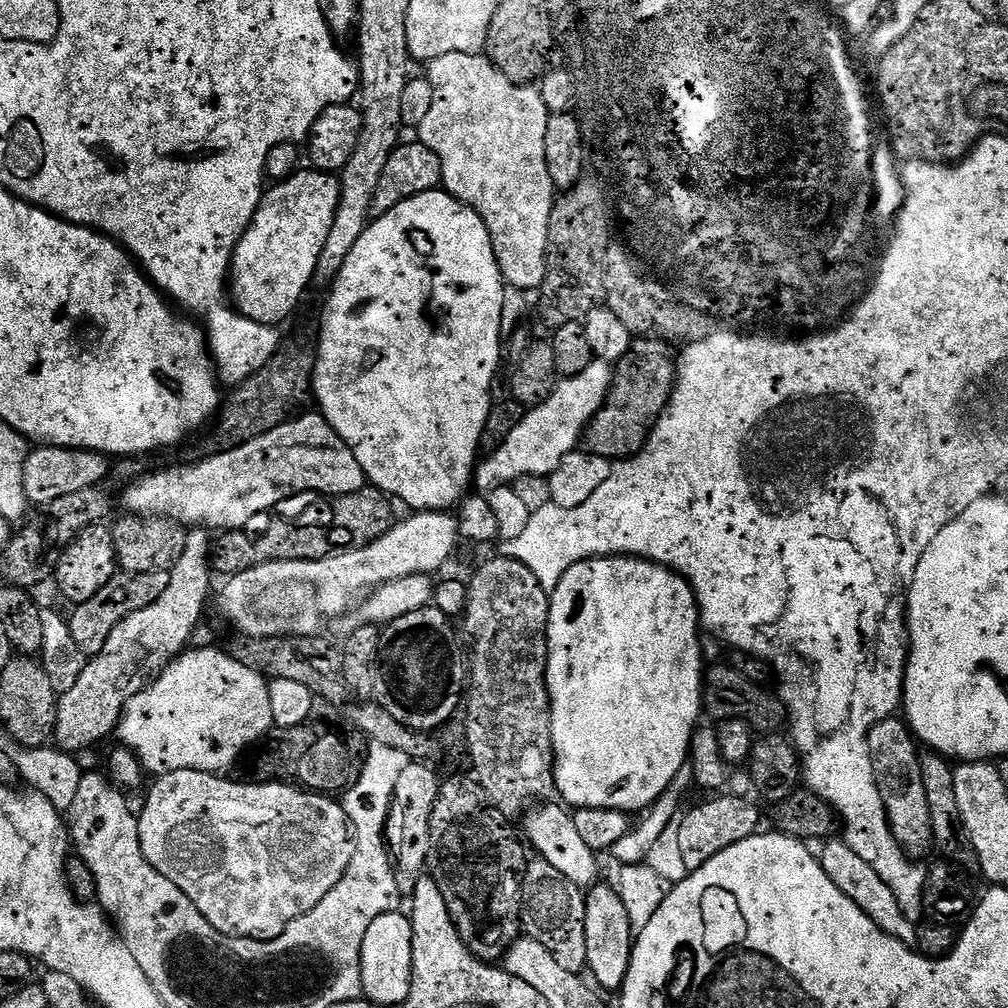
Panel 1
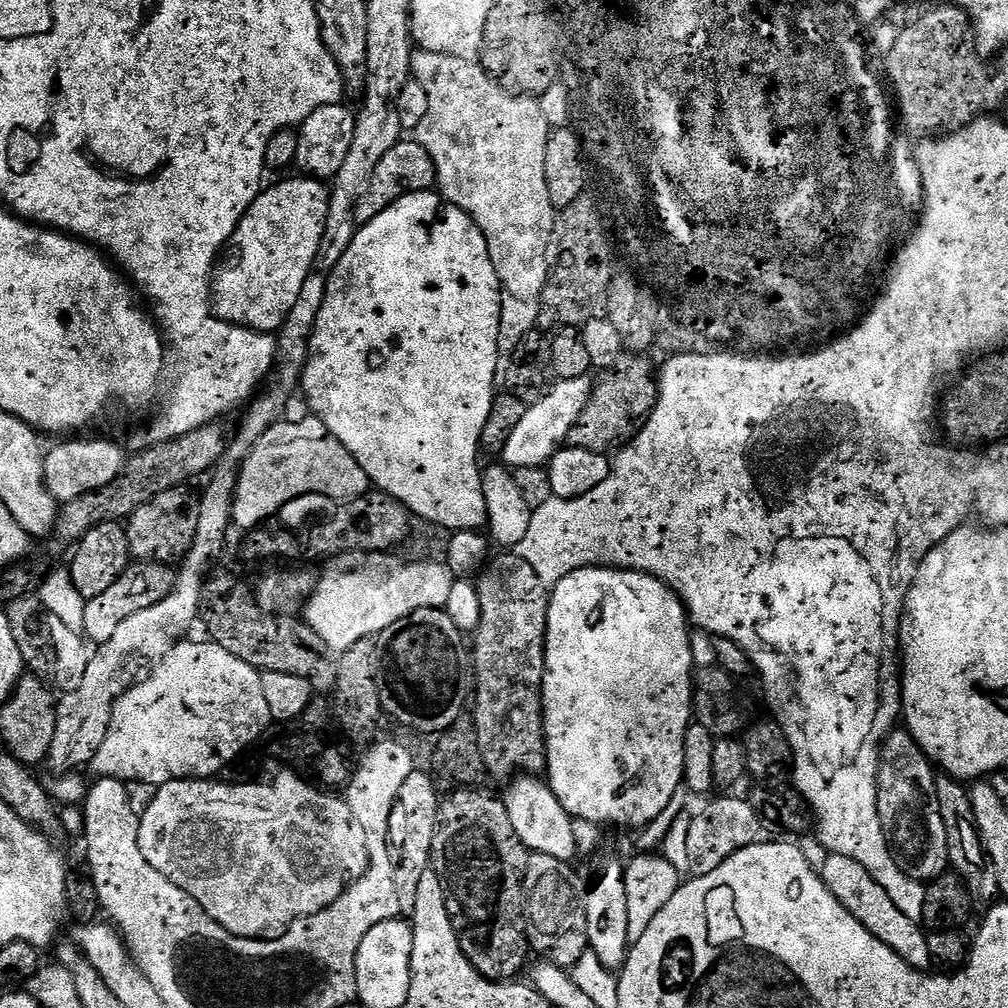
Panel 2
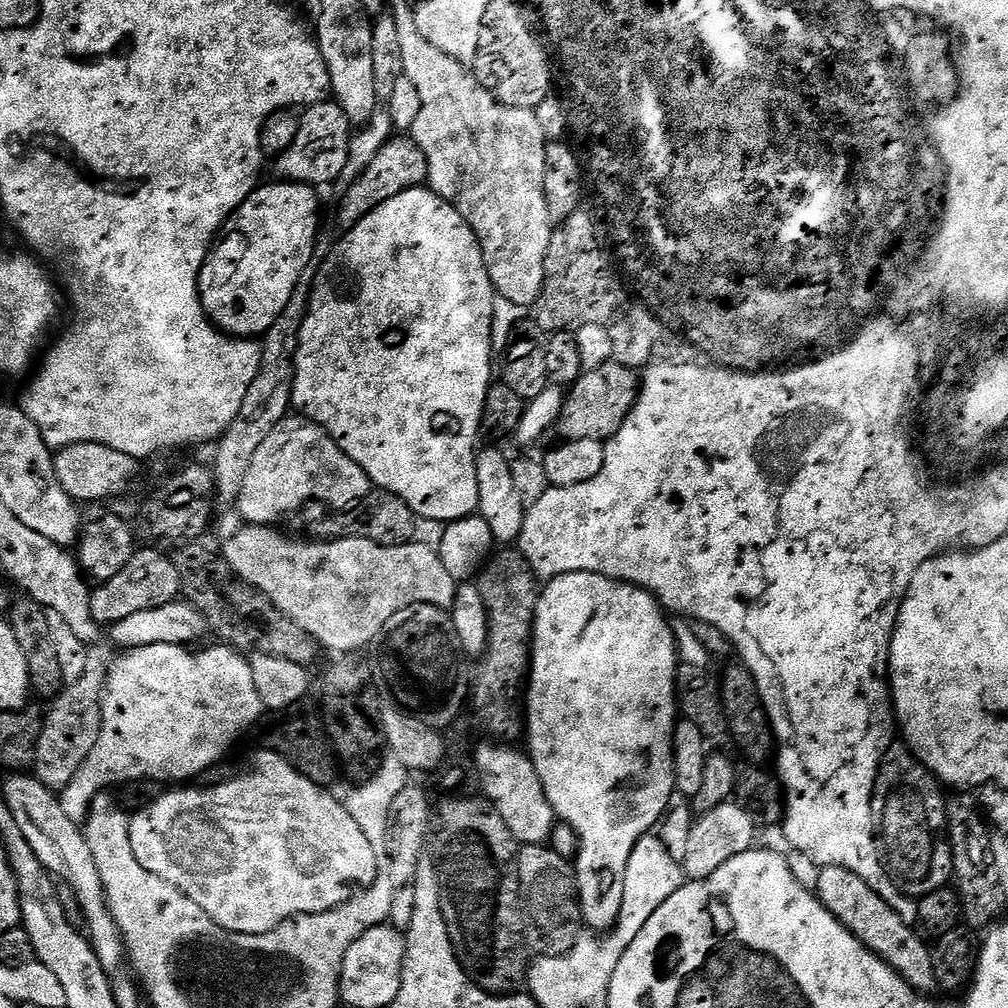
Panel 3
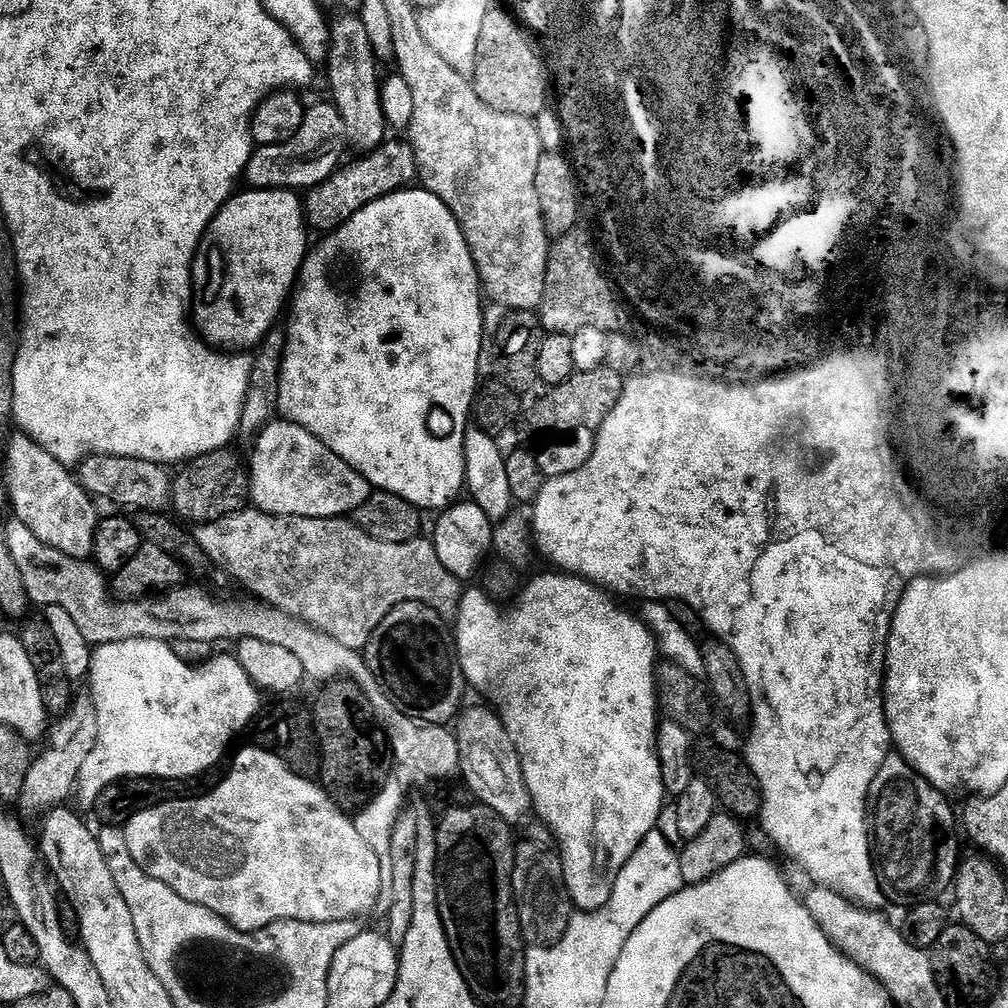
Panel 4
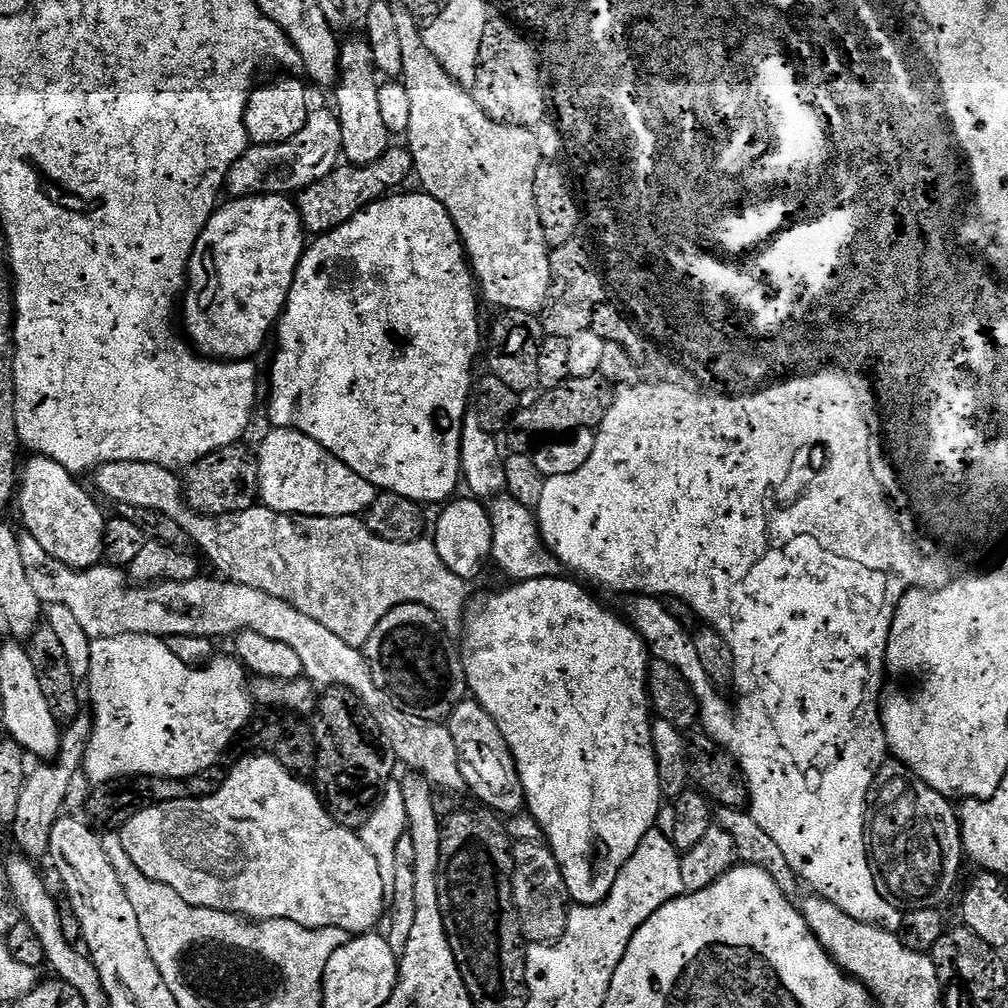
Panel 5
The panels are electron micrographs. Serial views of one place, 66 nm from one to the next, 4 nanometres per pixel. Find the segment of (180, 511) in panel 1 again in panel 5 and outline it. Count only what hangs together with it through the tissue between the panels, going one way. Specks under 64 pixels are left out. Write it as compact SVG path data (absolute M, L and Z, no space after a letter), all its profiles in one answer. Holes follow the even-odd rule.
M273 427L260 444L260 495L263 507L291 516L360 516L368 511L378 490L362 474L354 474L330 450L295 428Z

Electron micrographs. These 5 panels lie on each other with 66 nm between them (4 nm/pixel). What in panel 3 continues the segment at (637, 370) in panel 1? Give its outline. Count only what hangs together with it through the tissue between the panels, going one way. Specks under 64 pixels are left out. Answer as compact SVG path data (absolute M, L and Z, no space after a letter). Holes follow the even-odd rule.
M609 362L598 366L598 370L583 372L567 389L564 397L564 409L560 412L560 419L554 425L554 432L560 435L561 441L581 440L582 438L594 438L601 442L607 442L622 426L622 422L630 414L630 410L636 406L636 398L642 391L641 377L631 367Z

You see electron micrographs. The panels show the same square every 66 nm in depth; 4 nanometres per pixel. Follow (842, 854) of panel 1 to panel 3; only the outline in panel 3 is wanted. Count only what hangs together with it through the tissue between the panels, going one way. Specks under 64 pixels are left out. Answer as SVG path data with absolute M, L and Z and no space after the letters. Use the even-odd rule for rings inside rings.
M824 866L817 872L820 873L816 876L814 895L826 906L826 910L830 910L830 914L834 914L836 921L846 925L862 944L866 945L875 956L886 961L911 988L915 988L921 994L931 993L931 988L937 987L934 966L932 965L932 950L927 943L923 944L925 941L922 939L921 933L900 917L881 896L874 894L874 890L870 890L868 884L862 882L862 878L858 878L850 870L846 870L842 866Z

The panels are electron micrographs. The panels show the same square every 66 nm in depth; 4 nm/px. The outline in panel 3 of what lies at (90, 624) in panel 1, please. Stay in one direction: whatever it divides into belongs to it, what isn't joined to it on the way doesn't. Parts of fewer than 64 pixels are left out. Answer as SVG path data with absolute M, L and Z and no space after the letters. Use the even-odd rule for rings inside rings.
M156 546L141 547L122 566L119 574L114 574L105 584L99 585L91 593L90 610L92 618L100 626L111 626L120 620L130 618L139 611L150 611L151 608L166 606L181 595L180 574L175 559L163 556Z

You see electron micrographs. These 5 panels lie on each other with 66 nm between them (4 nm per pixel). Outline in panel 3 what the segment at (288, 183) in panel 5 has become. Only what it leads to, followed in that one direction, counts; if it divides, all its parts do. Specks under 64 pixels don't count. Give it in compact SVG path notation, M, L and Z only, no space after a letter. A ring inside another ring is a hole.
M335 102L307 105L306 112L312 115L312 120L301 119L298 138L294 138L287 150L275 157L276 172L280 175L277 177L284 182L313 186L337 181L348 161L348 142L354 135L353 125Z

